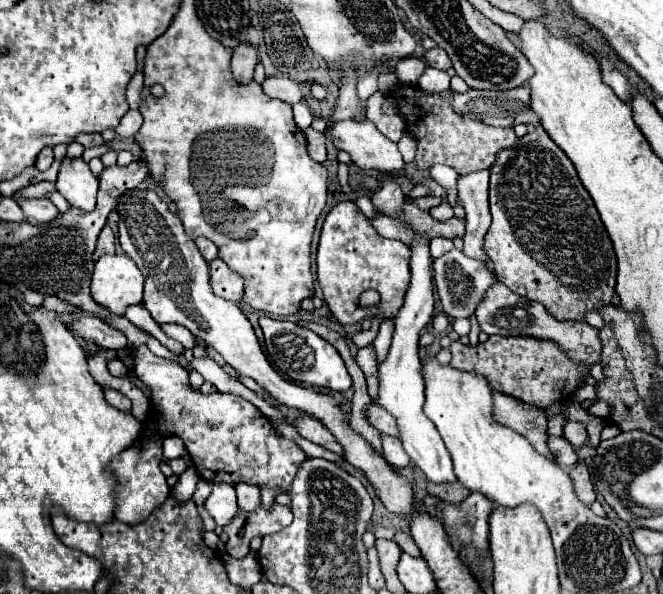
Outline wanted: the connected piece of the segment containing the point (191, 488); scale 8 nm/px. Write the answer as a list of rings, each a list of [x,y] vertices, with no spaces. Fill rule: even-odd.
[[[184,471],[176,483],[176,487],[172,489],[172,497],[178,501],[186,501],[194,495],[196,491],[196,483],[198,483],[198,471]]]

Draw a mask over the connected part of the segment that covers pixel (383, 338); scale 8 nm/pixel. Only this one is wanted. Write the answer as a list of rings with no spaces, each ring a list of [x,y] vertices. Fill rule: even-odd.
[[[386,319],[382,321],[380,325],[380,331],[378,331],[378,337],[374,339],[372,347],[376,351],[376,359],[378,359],[378,365],[384,363],[388,351],[390,351],[390,339],[392,339],[392,331],[394,331],[394,319]]]

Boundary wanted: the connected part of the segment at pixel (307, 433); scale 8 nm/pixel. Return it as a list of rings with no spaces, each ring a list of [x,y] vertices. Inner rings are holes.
[[[298,417],[294,423],[296,423],[296,427],[298,427],[298,431],[300,431],[302,437],[312,439],[314,443],[318,443],[318,445],[330,449],[330,451],[336,453],[336,455],[342,455],[344,447],[334,439],[334,435],[332,435],[332,433],[330,433],[330,431],[328,431],[320,421],[318,421],[318,419]]]

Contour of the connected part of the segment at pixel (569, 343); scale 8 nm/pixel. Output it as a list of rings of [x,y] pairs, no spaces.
[[[496,283],[488,289],[486,297],[476,309],[476,319],[480,323],[480,329],[488,335],[502,335],[502,337],[534,337],[540,341],[554,341],[568,359],[572,359],[578,365],[592,367],[600,361],[600,337],[598,331],[582,321],[556,321],[542,303],[530,301],[526,297],[520,297],[512,293],[506,285]]]

